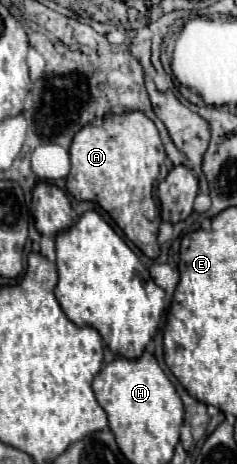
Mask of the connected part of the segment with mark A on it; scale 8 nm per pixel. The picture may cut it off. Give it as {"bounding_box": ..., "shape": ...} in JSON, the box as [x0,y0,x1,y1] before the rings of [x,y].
{"bounding_box":[67,110,167,258],"shape":[[[139,110],[111,114],[101,126],[83,126],[71,144],[67,192],[77,200],[93,200],[109,212],[125,236],[149,258],[159,256],[157,230],[161,216],[153,200],[153,182],[167,176],[165,150],[155,124]]]}

